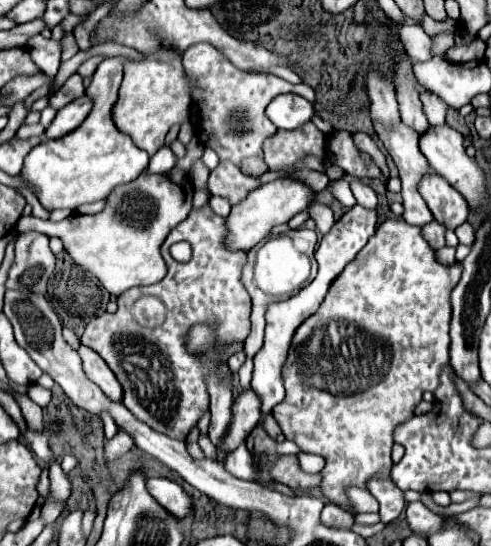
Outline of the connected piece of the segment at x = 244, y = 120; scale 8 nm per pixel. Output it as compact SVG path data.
M195 43L183 53L183 67L191 79L197 81L193 93L193 107L189 121L193 123L199 143L211 147L221 161L231 161L241 167L241 161L247 157L263 157L263 143L269 135L275 135L275 125L265 115L267 103L281 93L309 93L313 101L313 89L305 83L291 85L285 79L265 73L247 73L231 67L229 59L221 55L209 43Z

